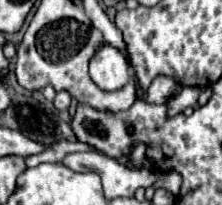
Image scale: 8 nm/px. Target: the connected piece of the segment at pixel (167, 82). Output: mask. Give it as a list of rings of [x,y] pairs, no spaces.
[[[156,76],[152,80],[152,84],[146,90],[146,100],[152,104],[162,104],[166,102],[170,96],[176,96],[180,92],[180,86],[168,78],[168,76]]]

